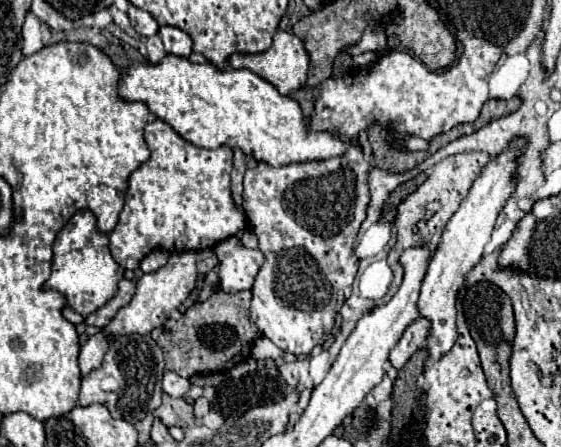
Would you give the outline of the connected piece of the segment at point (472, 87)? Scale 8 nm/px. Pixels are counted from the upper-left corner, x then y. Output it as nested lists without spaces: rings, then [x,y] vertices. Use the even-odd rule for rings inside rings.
[[[469,36],[461,42],[463,50],[451,66],[445,70],[431,70],[427,68],[419,58],[405,52],[387,52],[379,62],[367,70],[355,70],[351,74],[345,74],[341,78],[327,78],[321,84],[321,94],[315,100],[315,112],[311,116],[311,130],[331,130],[337,132],[343,140],[349,140],[353,136],[359,136],[361,130],[367,130],[371,122],[377,122],[381,126],[389,126],[393,122],[399,130],[411,132],[423,140],[431,140],[435,134],[447,132],[457,124],[463,122],[475,122],[479,116],[481,106],[489,98],[487,78],[493,72],[495,64],[501,56],[501,46],[493,44],[491,40]]]

